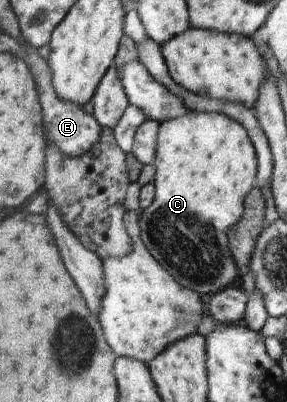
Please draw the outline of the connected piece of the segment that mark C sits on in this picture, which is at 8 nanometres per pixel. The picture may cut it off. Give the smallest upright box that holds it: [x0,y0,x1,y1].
[139,111,257,299]

